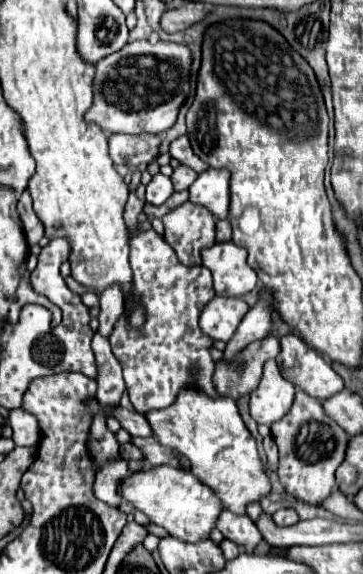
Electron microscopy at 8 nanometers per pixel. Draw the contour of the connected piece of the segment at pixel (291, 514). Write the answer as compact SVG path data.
M280 509L272 515L274 523L280 525L280 527L290 527L290 525L296 525L298 523L298 513L294 509Z

